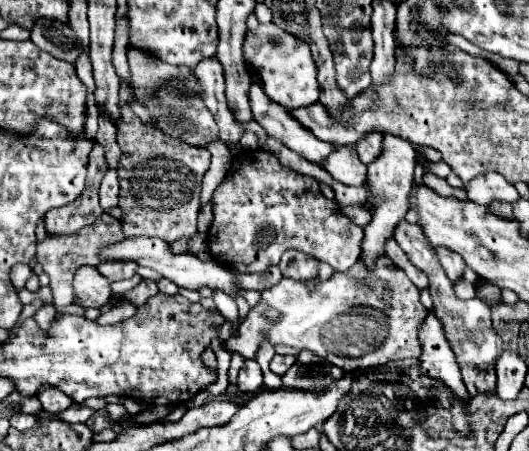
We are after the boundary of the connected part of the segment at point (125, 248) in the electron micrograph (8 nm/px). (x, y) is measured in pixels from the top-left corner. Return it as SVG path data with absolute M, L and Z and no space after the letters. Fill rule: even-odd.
M139 236L139 238L125 238L117 246L107 246L107 250L103 250L103 254L99 254L99 256L101 256L101 260L137 262L139 266L153 268L161 276L173 280L177 286L189 288L189 290L197 290L201 286L207 286L207 288L219 288L219 290L223 290L229 296L235 296L237 290L239 290L237 280L235 280L235 274L229 272L225 266L221 266L219 262L215 262L215 260L201 262L195 256L189 256L189 254L173 254L169 250L169 244L163 242L163 240L159 240L159 238L143 238L143 236Z

